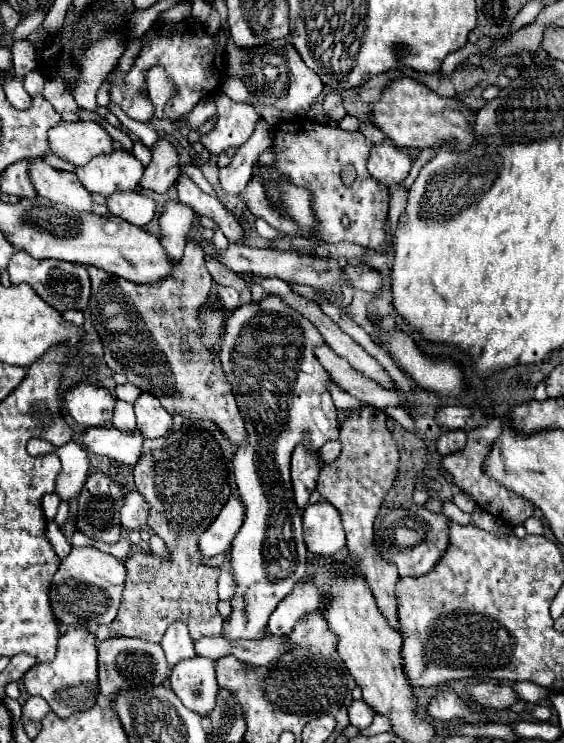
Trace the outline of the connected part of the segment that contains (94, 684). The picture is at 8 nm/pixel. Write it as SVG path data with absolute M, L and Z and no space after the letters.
M68 628L60 640L56 658L52 662L36 664L24 674L24 686L30 696L46 698L52 712L66 720L76 712L90 710L98 698L98 652L96 652L96 638L84 628Z

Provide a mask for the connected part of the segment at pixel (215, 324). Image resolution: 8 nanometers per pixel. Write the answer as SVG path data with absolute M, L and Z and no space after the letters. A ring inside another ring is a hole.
M206 306L200 314L200 318L204 320L206 324L206 332L204 332L204 340L214 346L214 342L220 340L220 330L222 330L222 324L226 320L226 316L230 314L230 310L212 310L210 306Z

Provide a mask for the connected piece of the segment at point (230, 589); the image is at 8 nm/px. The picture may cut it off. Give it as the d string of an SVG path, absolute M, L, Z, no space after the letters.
M222 572L220 578L218 578L218 594L220 594L220 600L230 600L234 596L234 590L236 590L236 584L232 580L232 574L230 572Z

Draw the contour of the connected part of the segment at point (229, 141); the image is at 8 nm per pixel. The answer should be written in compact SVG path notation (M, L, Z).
M218 94L214 100L218 106L218 122L212 132L200 138L200 142L210 154L220 154L228 148L242 146L252 136L260 114L246 102L232 102L226 94Z

